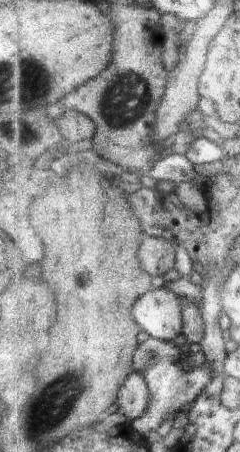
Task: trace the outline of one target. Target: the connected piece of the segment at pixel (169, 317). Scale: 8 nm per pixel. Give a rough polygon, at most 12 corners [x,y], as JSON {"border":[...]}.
{"border":[[154,288],[134,310],[150,336],[176,340],[184,330],[180,296]]}

